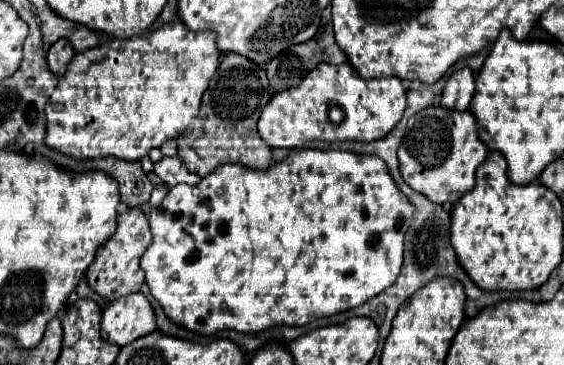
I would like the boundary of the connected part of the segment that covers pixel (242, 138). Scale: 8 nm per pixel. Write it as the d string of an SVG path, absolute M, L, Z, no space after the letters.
M223 56L217 72L213 74L203 100L201 112L191 126L177 138L179 156L183 158L189 172L197 176L211 174L221 164L243 164L247 168L265 170L271 166L271 148L257 132L257 120L269 102L269 84L265 70L243 56Z

